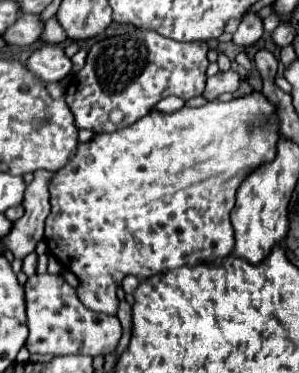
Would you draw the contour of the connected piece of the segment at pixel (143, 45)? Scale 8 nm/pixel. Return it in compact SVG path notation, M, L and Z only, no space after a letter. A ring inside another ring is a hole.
M129 26L119 36L95 42L87 54L87 64L67 86L67 104L75 114L77 128L87 128L95 134L115 132L115 128L131 126L149 114L155 104L167 96L175 94L183 100L199 96L205 90L207 80L207 52L209 44L203 40L183 44L163 38L155 30L137 26ZM113 108L119 108L125 114L121 126L109 122L109 112Z

